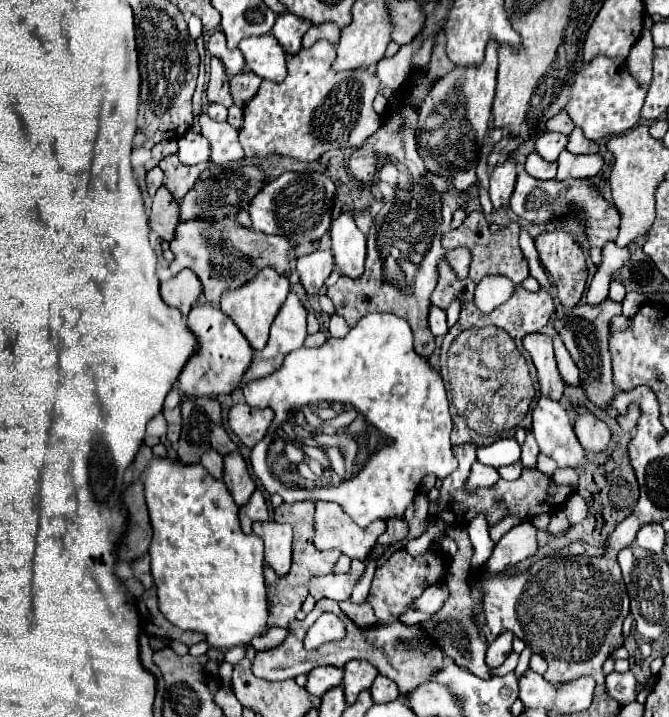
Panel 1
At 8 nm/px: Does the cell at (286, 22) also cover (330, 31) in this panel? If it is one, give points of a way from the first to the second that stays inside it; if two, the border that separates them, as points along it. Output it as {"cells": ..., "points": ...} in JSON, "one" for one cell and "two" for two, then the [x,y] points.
{"cells":"two","points":[[302,48],[303,37],[305,36],[305,33],[307,33],[307,31],[309,31],[309,29],[312,27],[312,24]]}

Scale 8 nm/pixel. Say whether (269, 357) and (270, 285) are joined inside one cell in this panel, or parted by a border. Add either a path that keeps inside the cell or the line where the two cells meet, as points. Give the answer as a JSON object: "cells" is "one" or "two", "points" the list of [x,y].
{"cells":"two","points":[[256,351],[266,347],[271,325],[275,322],[275,317],[278,317],[279,311],[283,308],[288,294],[291,292]]}

